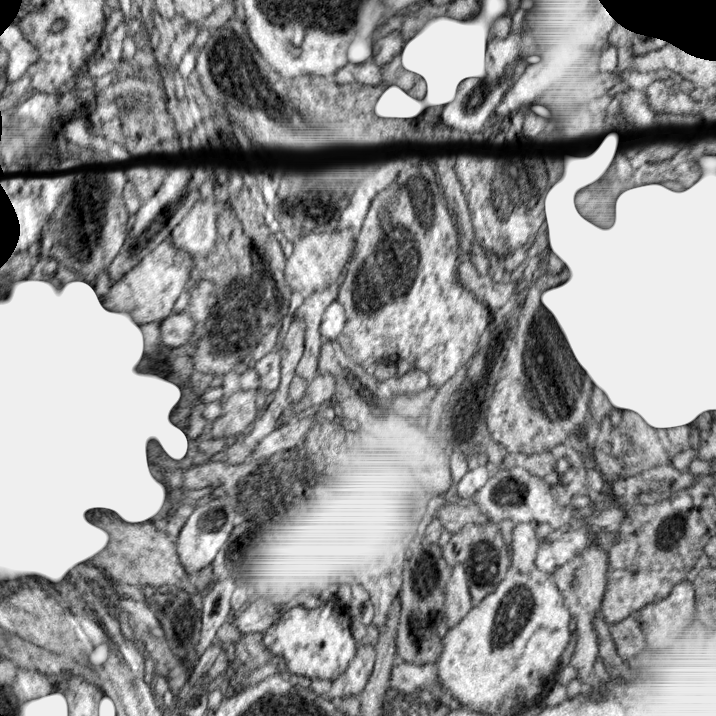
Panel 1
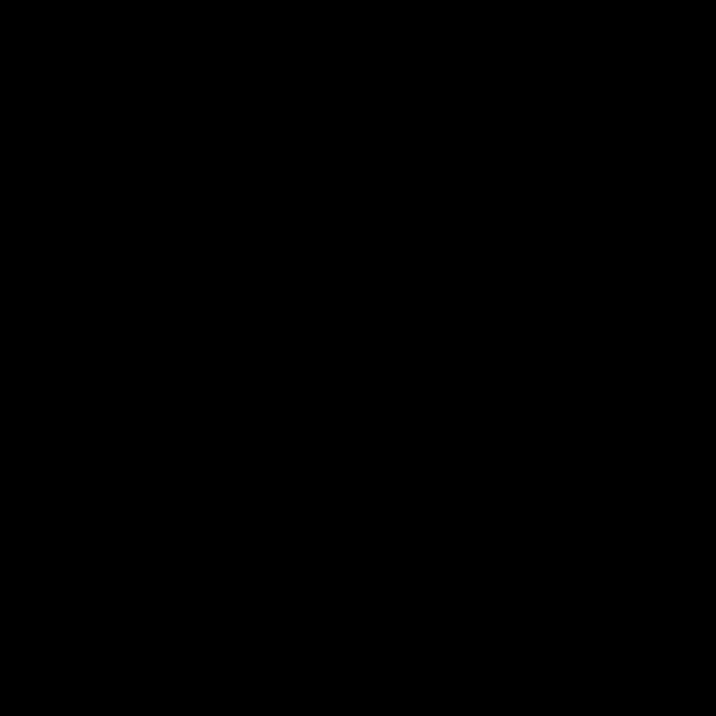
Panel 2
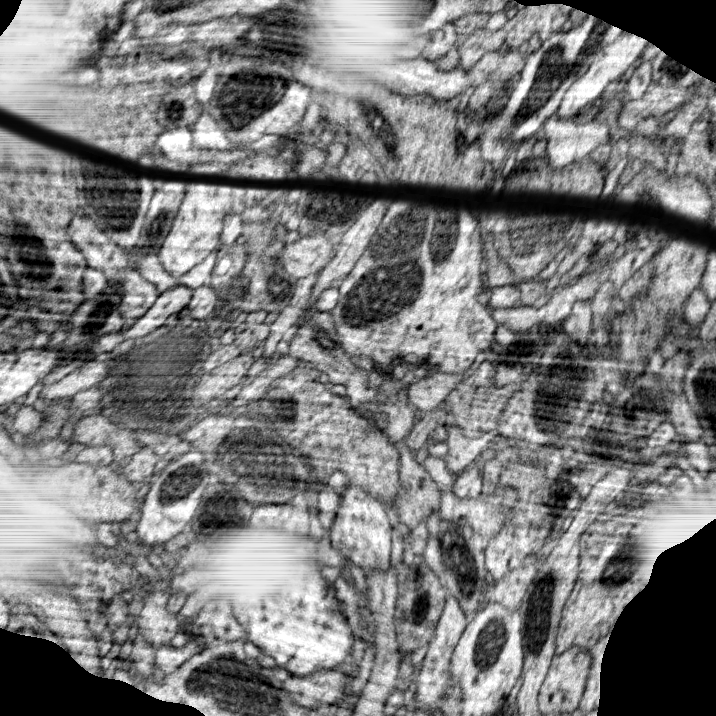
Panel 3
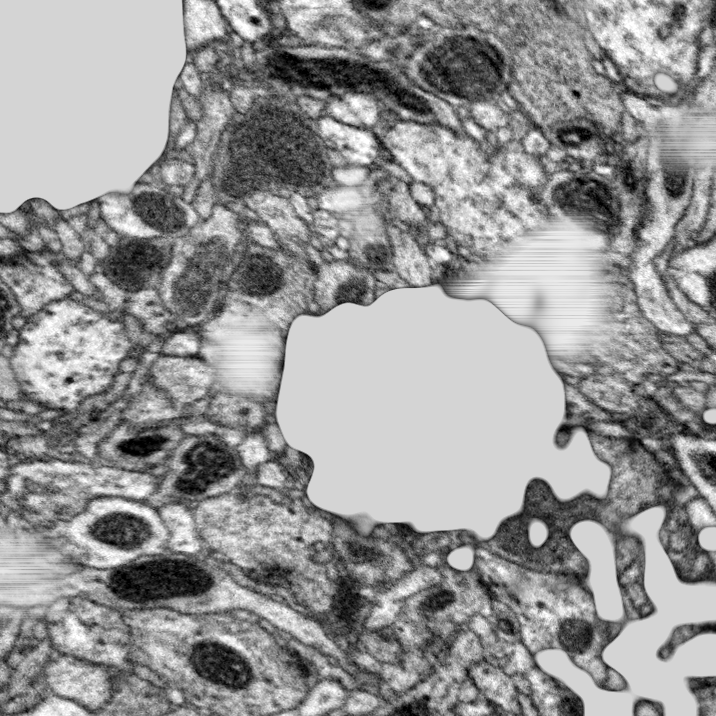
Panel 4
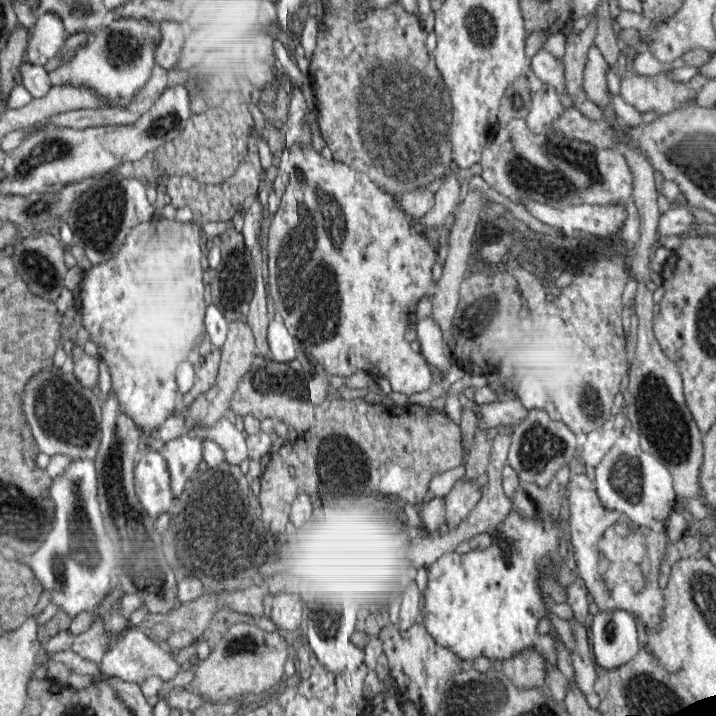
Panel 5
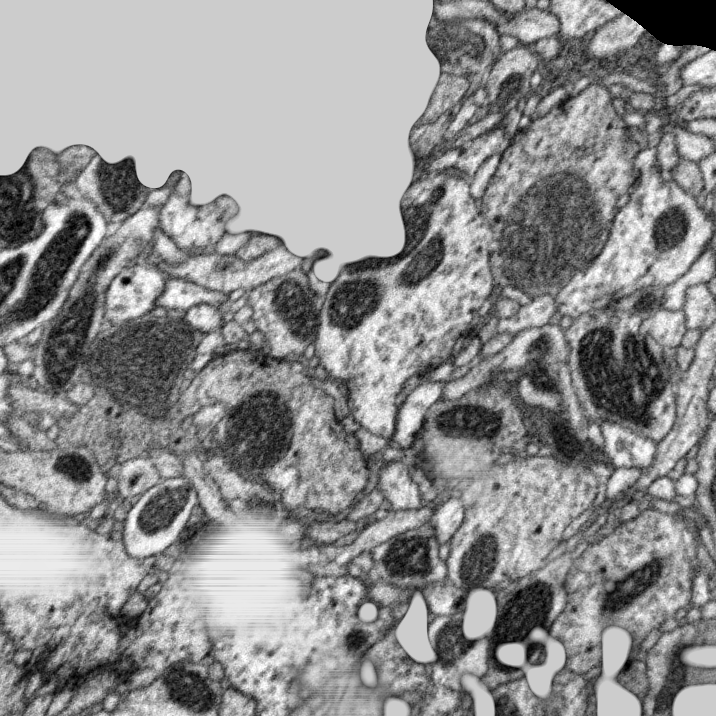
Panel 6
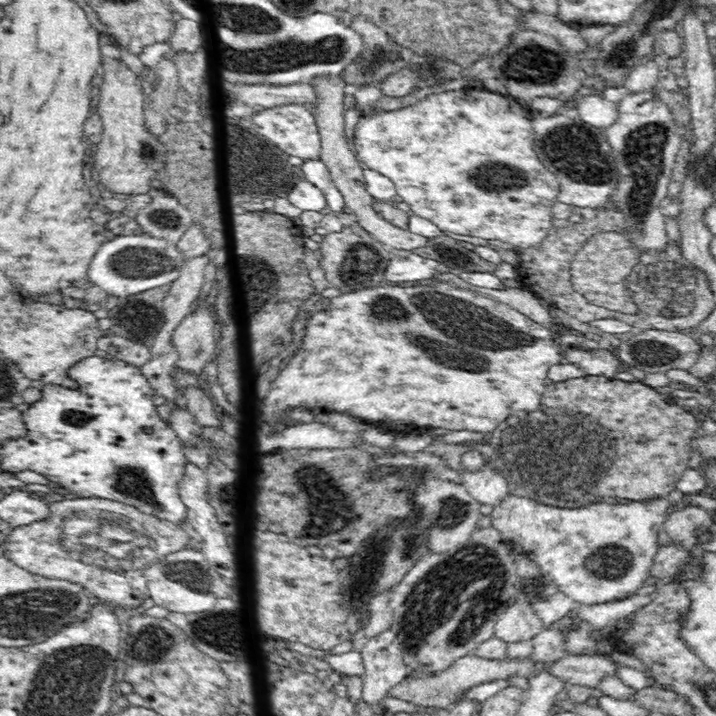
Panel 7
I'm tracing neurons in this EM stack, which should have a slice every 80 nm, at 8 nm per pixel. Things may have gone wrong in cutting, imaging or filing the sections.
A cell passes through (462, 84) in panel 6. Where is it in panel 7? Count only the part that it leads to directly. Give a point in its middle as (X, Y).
(600, 270)

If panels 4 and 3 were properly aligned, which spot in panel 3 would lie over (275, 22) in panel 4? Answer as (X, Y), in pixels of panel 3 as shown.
(22, 356)

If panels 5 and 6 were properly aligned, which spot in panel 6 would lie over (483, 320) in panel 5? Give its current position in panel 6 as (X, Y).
(465, 430)

